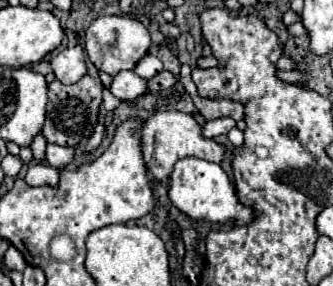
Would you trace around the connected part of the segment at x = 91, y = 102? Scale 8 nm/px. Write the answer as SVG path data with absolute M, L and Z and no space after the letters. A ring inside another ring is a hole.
M87 74L71 86L65 86L57 80L53 84L49 84L47 120L43 126L45 140L49 144L59 144L59 146L77 146L83 138L89 138L93 134L93 128L97 126L101 102L103 102L103 86L99 80L95 80Z

